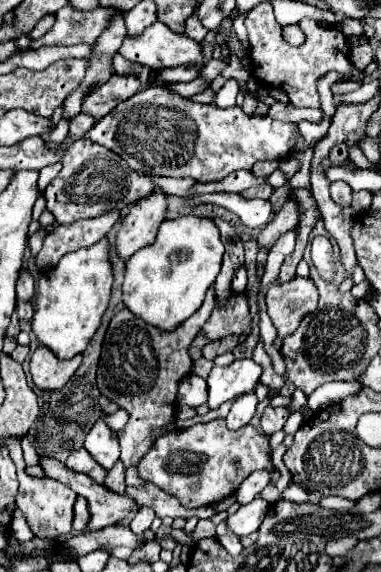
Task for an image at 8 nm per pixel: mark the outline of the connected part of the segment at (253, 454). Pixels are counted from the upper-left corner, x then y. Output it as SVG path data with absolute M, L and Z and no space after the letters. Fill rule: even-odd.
M219 418L157 438L153 448L139 460L137 470L143 480L151 480L161 490L177 496L183 506L197 508L231 496L253 470L273 470L267 454L269 438L265 434L259 434L249 424L239 430L229 430L225 426L225 420ZM235 460L239 460L239 466L235 466Z

